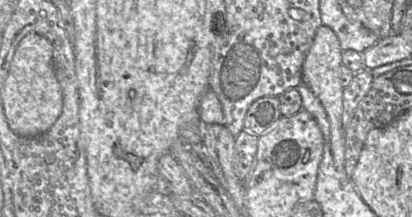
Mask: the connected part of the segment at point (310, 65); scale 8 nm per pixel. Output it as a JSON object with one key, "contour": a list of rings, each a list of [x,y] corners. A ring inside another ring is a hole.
{"contour":[[[321,25],[314,36],[302,66],[302,82],[321,101],[330,121],[331,151],[338,171],[345,171],[345,130],[343,127],[343,90],[340,82],[340,67],[343,50],[336,34],[328,26]]]}

